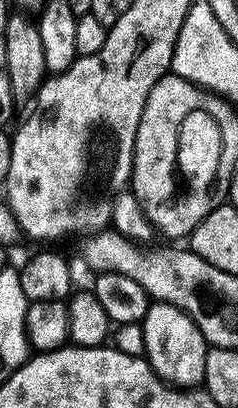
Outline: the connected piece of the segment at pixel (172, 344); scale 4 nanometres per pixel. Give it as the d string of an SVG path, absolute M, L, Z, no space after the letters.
M150 304L140 329L145 340L144 356L162 381L174 387L197 387L204 382L207 339L184 310L174 305Z

